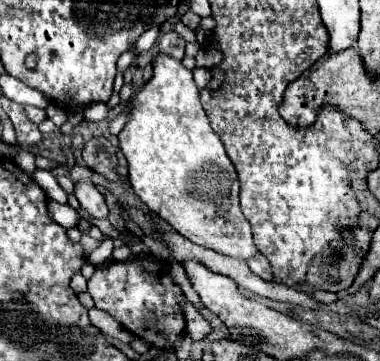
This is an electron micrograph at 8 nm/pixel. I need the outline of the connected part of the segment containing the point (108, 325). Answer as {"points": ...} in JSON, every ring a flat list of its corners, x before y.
{"points":[[96,307,90,309,88,313,90,313,92,325,98,327,104,335,116,337,116,339,120,339,122,343,130,343,130,341,134,339,134,337,132,337,128,331,124,331,124,327,120,327,120,323,116,323,116,319,112,319,108,313,104,313,104,311,96,309]]}

